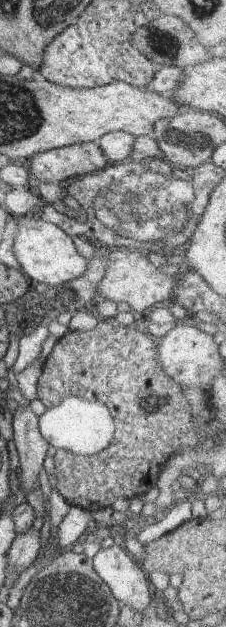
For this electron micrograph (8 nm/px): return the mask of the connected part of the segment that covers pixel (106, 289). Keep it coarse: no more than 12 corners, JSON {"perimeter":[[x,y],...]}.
{"perimeter":[[117,249],[97,297],[137,313],[168,304],[177,277]]}

